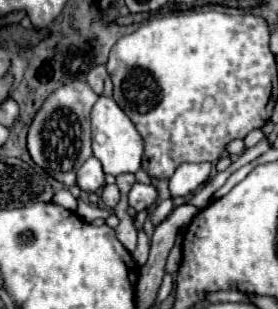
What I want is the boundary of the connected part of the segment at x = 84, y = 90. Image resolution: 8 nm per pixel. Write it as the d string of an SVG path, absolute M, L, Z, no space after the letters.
M72 81L56 89L34 115L28 131L28 151L38 167L66 187L76 185L76 173L82 163L92 157L90 147L90 109L98 95L84 81Z

